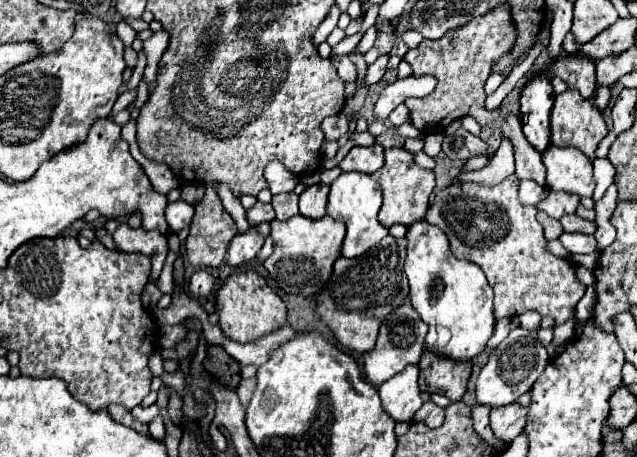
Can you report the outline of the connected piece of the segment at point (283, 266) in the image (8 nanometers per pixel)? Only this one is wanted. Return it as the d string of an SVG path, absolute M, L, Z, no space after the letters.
M296 214L284 222L272 220L270 236L274 240L274 254L264 262L264 268L286 294L314 296L322 290L322 286L328 282L332 274L332 264L340 256L344 234L344 222L332 220L330 216L310 220Z

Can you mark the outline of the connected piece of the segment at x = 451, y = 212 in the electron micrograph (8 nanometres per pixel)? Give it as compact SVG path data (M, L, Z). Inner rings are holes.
M510 176L498 186L462 182L444 188L430 206L426 220L448 236L452 254L482 266L494 288L496 320L534 310L542 318L554 318L562 326L574 316L574 306L586 292L576 278L576 264L546 252L544 230L536 220L536 208L518 202L518 178Z

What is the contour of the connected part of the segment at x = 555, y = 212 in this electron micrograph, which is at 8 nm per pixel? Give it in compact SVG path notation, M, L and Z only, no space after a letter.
M550 191L548 196L538 204L540 210L544 210L552 218L562 218L566 214L574 214L580 204L580 198L576 194L564 191Z

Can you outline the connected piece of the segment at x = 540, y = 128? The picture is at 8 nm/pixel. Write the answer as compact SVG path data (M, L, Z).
M534 76L520 98L520 120L526 140L542 154L550 142L550 110L554 106L554 90L548 78Z

